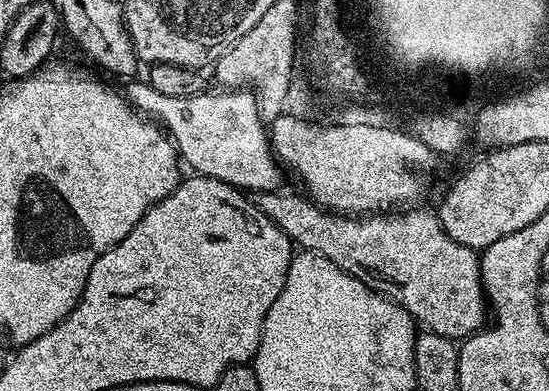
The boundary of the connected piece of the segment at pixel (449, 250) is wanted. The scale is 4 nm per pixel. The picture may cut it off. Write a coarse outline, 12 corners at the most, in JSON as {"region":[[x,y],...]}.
{"region":[[252,201],[314,251],[464,341],[486,326],[478,252],[436,210],[350,217]]}

